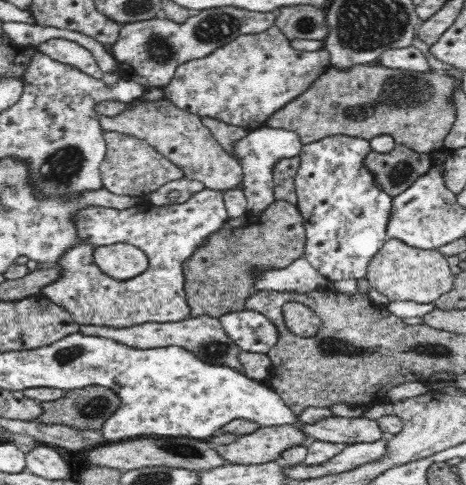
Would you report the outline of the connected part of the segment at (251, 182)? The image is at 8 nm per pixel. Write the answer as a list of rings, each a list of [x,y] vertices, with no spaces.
[[[261,125],[254,130],[249,129],[246,139],[236,144],[236,153],[239,156],[239,164],[243,166],[245,179],[241,183],[241,189],[247,196],[247,209],[249,212],[259,213],[267,209],[275,201],[273,191],[272,169],[279,158],[292,158],[299,156],[304,144],[299,133],[285,129],[275,129],[267,125]]]

